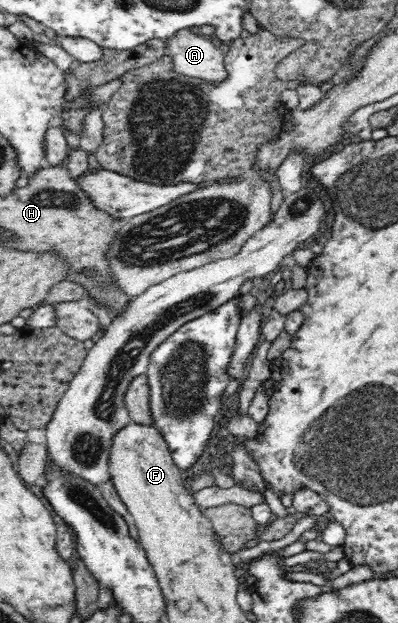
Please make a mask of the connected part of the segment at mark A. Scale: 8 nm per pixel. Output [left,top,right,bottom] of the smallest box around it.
[166,28,225,83]

